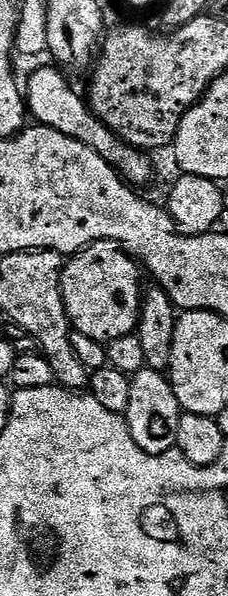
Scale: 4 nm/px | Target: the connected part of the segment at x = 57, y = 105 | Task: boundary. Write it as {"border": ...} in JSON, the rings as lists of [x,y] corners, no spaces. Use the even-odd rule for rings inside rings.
{"border":[[[56,66],[41,67],[29,79],[29,84],[24,84],[23,94],[27,104],[27,111],[33,115],[38,124],[43,127],[50,127],[83,145],[87,145],[99,157],[103,157],[112,165],[117,174],[130,185],[137,183],[149,183],[153,179],[153,163],[144,150],[138,149],[124,143],[122,139],[109,130],[96,115],[93,114],[88,102],[77,96],[77,91],[65,80],[66,72]],[[65,74],[65,75],[64,75]],[[149,158],[149,159],[148,159]]]}

